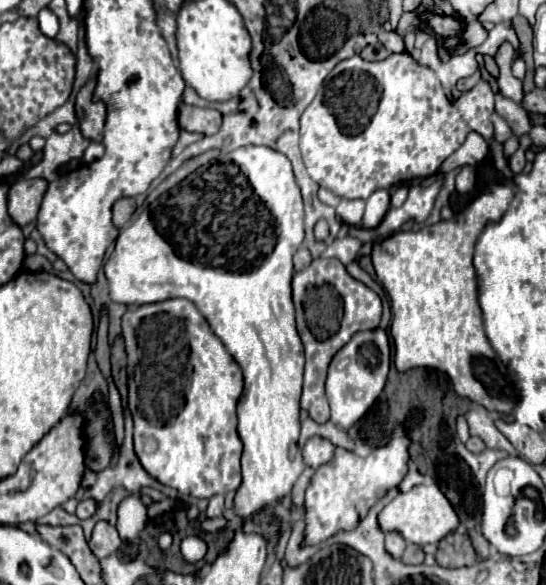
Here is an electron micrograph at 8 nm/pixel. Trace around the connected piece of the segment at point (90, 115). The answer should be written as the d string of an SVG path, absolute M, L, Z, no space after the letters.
M91 78L77 94L75 112L83 136L93 142L101 142L105 128L105 106L101 102L93 102L93 88L95 80Z

